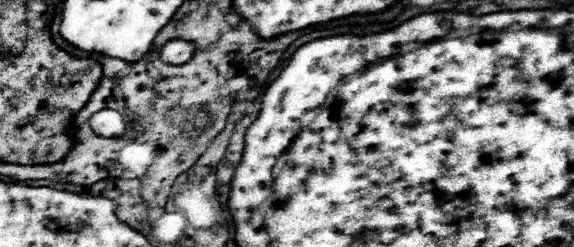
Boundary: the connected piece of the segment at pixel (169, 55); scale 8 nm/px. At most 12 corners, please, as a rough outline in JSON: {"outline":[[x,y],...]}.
{"outline":[[168,40],[160,48],[166,64],[186,64],[196,46]]}

